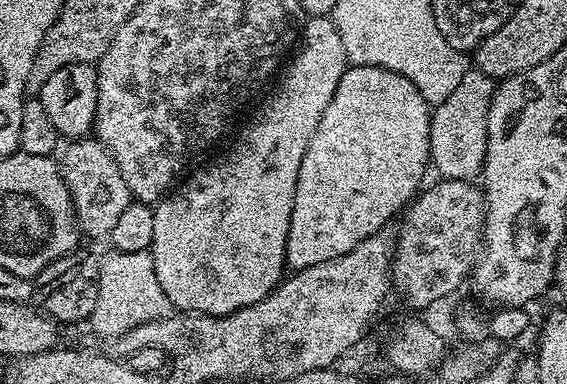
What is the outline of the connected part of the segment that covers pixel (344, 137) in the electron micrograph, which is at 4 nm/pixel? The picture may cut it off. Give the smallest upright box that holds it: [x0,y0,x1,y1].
[286,65,431,272]

